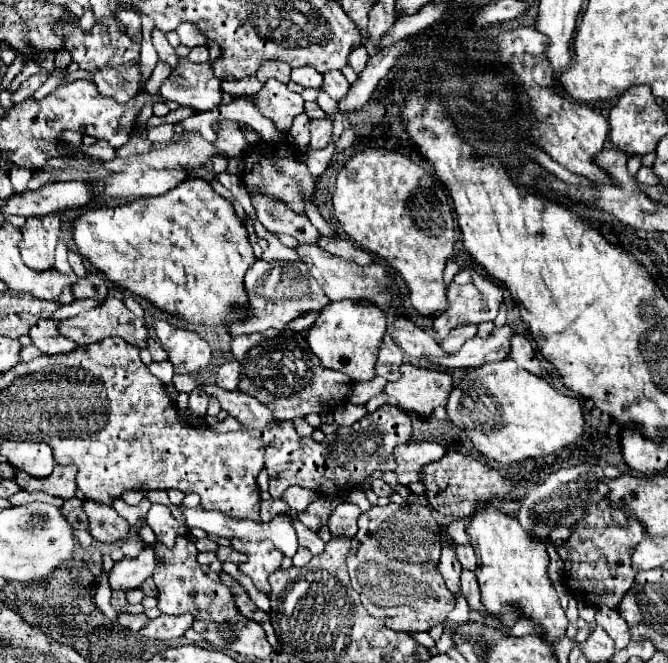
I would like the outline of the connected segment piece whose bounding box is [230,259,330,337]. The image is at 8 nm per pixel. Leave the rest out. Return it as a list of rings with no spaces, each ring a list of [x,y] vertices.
[[[258,259],[246,273],[246,291],[248,291],[248,313],[254,315],[246,323],[232,323],[230,325],[230,335],[244,335],[244,333],[256,333],[256,331],[266,331],[266,329],[276,329],[282,331],[290,321],[296,317],[302,317],[306,313],[318,313],[322,311],[330,299],[324,295],[316,279],[310,275],[308,267],[302,261],[280,261],[280,263],[266,263]]]

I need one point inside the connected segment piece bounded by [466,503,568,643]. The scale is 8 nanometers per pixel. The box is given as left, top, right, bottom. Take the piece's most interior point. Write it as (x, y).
(512, 568)

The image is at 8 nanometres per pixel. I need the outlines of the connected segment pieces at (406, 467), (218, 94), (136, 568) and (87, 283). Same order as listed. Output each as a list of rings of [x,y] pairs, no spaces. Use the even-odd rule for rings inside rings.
[[[404,443],[398,445],[394,449],[394,461],[396,461],[396,469],[394,473],[398,475],[398,481],[402,485],[410,485],[414,481],[420,481],[420,469],[436,459],[442,459],[446,453],[446,447],[438,445],[438,443]]]
[[[178,59],[178,67],[164,81],[160,93],[168,101],[176,101],[198,111],[210,111],[222,101],[222,79],[212,71],[212,63],[192,63]]]
[[[142,541],[142,551],[136,559],[124,557],[122,561],[116,561],[112,571],[108,573],[108,585],[110,589],[136,589],[144,579],[152,577],[152,571],[156,567],[156,549],[154,544]]]
[[[88,269],[88,275],[84,279],[78,279],[72,285],[72,291],[76,299],[94,299],[102,303],[108,297],[108,281],[100,271]]]

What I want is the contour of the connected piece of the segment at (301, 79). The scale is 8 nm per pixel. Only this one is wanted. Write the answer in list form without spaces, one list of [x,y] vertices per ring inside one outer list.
[[[314,67],[292,69],[292,81],[302,85],[302,87],[312,87],[312,89],[322,87],[322,75],[318,71],[314,71]]]

